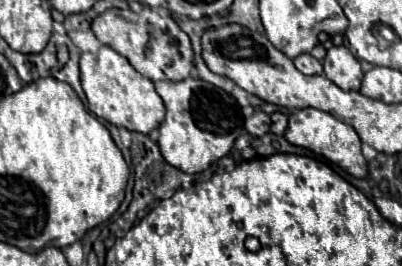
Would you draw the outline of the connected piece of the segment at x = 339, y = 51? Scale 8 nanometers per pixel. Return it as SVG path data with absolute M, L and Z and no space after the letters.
M340 45L340 47L328 49L326 57L322 59L322 65L324 65L324 75L340 89L344 91L360 89L364 73L360 69L360 61L350 53L348 47Z

